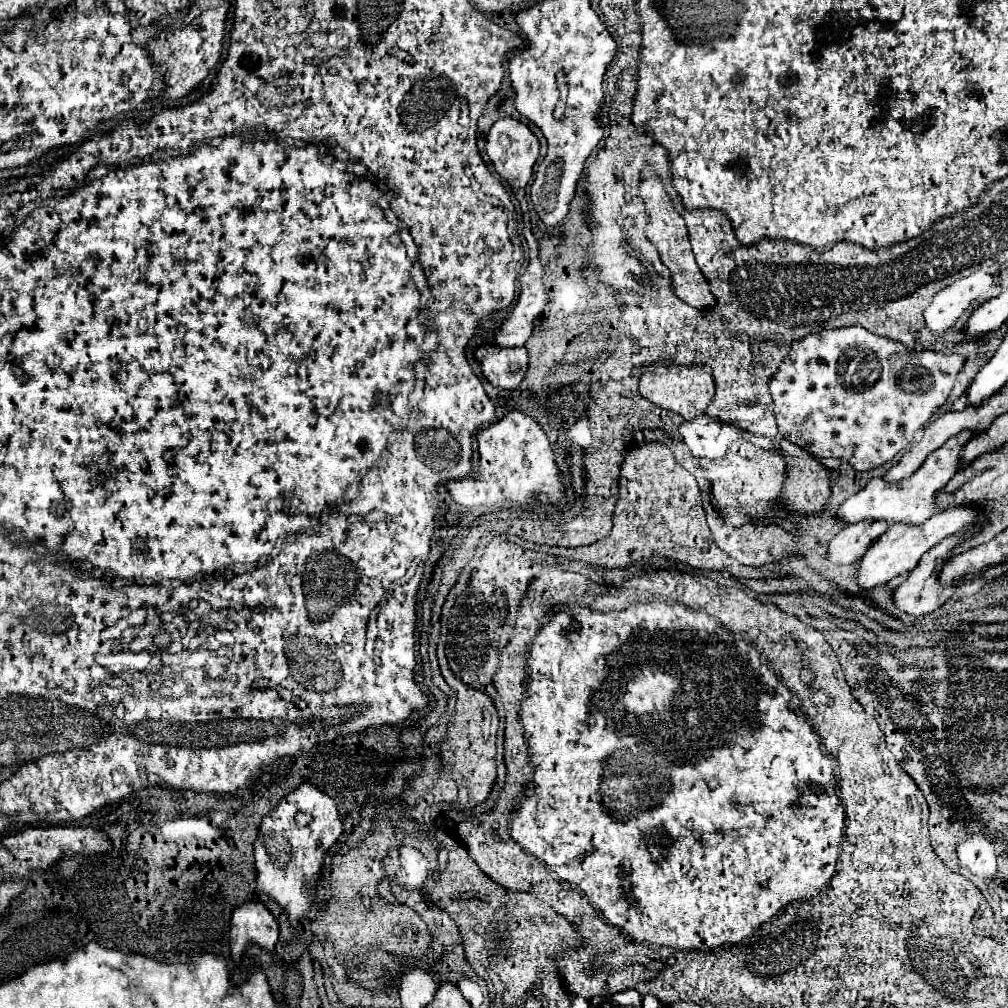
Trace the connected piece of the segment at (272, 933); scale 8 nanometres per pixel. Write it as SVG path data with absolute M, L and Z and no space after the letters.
M247 902L235 908L231 918L231 956L233 960L241 960L245 946L249 942L259 944L267 950L273 950L279 938L279 926L273 914L261 902Z

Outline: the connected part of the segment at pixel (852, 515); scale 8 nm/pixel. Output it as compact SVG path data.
M971 430L959 432L957 436L947 440L943 448L931 452L931 456L927 456L921 468L901 482L887 482L885 478L871 478L869 484L859 494L847 498L843 506L837 508L837 518L843 520L845 524L857 524L861 520L883 520L889 524L895 524L895 522L923 524L923 520L929 520L933 514L941 510L937 496L947 486L947 482L961 470L959 468L961 450L971 438L973 438Z

